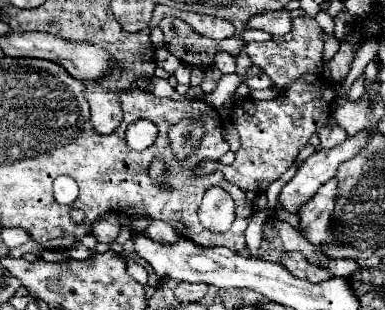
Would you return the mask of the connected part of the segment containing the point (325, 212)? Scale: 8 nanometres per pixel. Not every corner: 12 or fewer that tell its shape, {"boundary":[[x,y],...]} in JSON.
{"boundary":[[336,177],[326,181],[298,211],[306,239],[316,249],[328,235]]}

